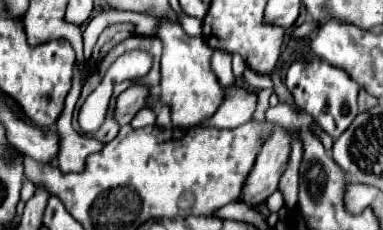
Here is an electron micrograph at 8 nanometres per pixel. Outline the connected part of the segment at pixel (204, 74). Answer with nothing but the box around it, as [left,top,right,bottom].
[157,20,225,128]

